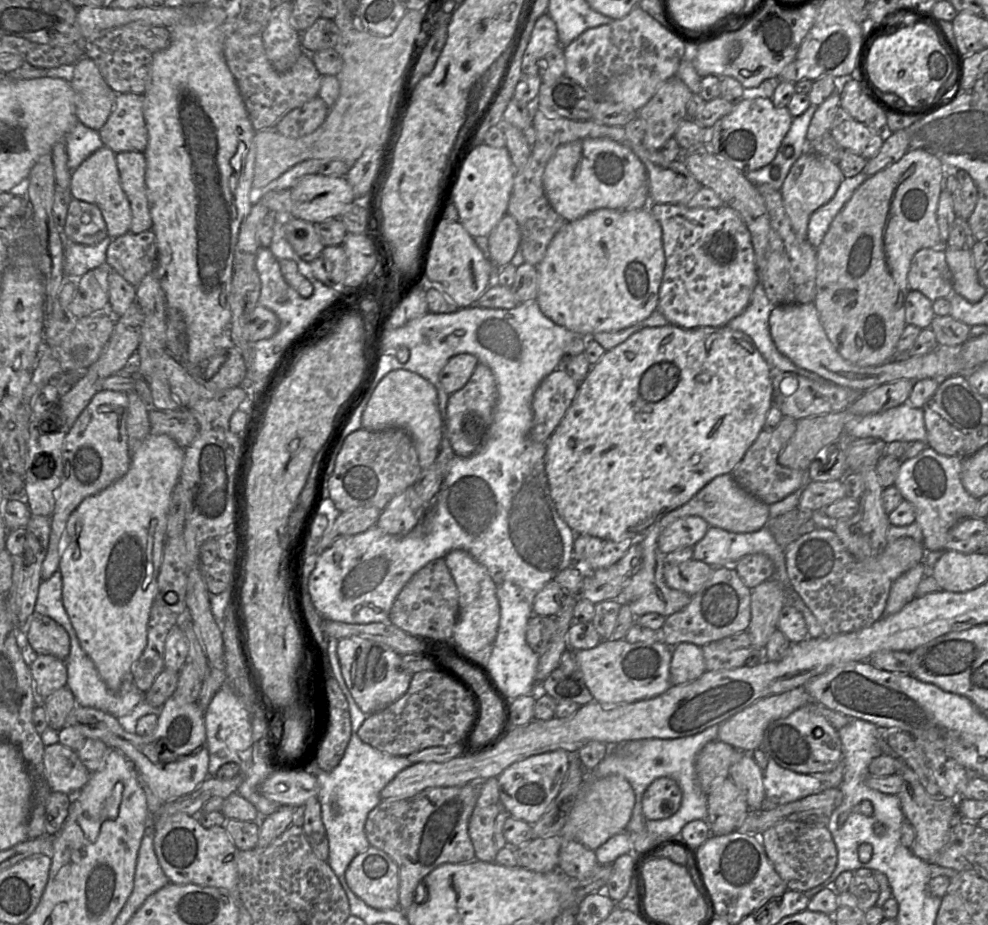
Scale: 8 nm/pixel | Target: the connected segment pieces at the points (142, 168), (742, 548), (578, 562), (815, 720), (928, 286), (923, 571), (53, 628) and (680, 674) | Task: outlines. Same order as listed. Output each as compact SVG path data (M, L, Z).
M129 151L116 154L121 187L131 207L131 233L151 230L153 221L145 184L146 158L143 152Z
M710 526L705 534L705 536L697 542L693 547L693 557L695 560L703 561L712 567L719 566L733 566L739 559L748 554L764 554L768 556L774 564L774 578L779 580L783 586L785 586L785 596L786 596L786 587L789 586L789 578L786 569L786 559L785 551L776 543L769 527L764 526L758 531L749 532L749 533L735 533L724 530L719 527Z
M576 534L573 562L581 573L609 567L619 561L636 541L631 538L619 542Z
M809 705L771 722L765 729L760 749L779 766L801 774L828 772L843 758L838 730L816 710L816 707Z
M945 245L919 250L908 272L909 290L916 290L932 302L953 293L952 277L946 262Z
M922 561L898 577L891 585L882 617L887 617L899 612L916 598L917 587L927 574L927 566Z
M36 612L28 621L26 639L38 655L51 655L65 661L70 653L70 637L65 628Z
M680 643L672 647L670 681L672 685L686 684L706 672L702 647L692 643Z

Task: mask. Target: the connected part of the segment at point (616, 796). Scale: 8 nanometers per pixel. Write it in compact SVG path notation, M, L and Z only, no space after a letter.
M620 775L582 784L568 819L558 833L564 839L575 839L590 850L595 851L612 836L625 830L635 805L635 793L630 783Z

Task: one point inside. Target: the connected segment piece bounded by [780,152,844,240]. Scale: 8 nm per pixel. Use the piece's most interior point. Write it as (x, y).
(813, 180)

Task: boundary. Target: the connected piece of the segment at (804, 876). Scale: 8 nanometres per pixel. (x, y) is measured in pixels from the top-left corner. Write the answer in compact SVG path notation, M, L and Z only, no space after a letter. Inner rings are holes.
M784 819L759 835L765 853L788 890L806 892L827 880L837 864L837 848L826 823Z

